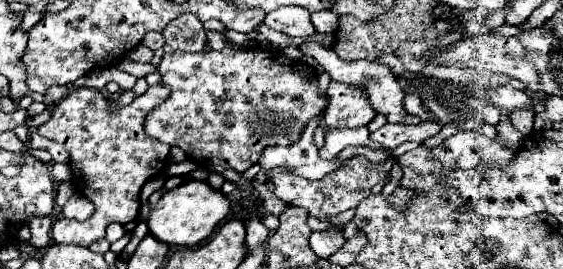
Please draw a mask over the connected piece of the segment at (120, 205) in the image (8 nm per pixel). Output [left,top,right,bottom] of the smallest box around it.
[37,85,169,245]

